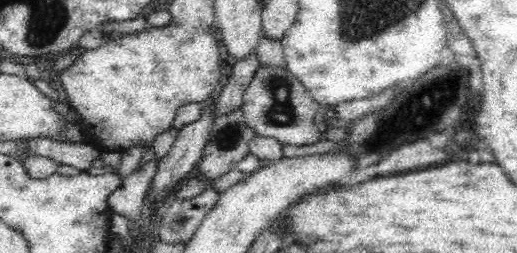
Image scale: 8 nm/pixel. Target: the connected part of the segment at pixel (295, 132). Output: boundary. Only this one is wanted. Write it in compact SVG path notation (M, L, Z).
M261 63L245 88L239 110L245 126L255 136L272 137L285 145L309 145L324 139L324 129L315 126L319 105L308 97L301 82L287 68Z

